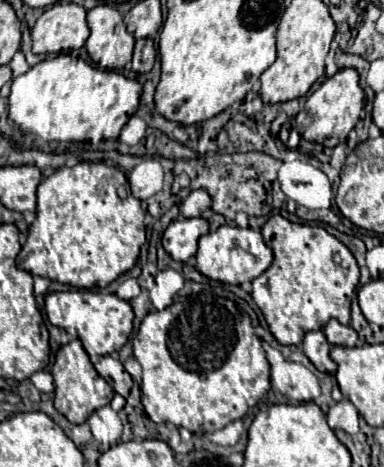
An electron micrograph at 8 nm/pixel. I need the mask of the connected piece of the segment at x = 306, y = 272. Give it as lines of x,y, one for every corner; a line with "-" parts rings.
274,214
262,226
264,242
272,248
274,260
266,272
252,280
252,300
262,310
270,332
276,336
280,344
300,344
304,334
310,330
322,330
330,318
336,318
340,324
350,322
350,302
360,278
360,268
352,252
332,234
328,234
320,226
296,224
280,214

